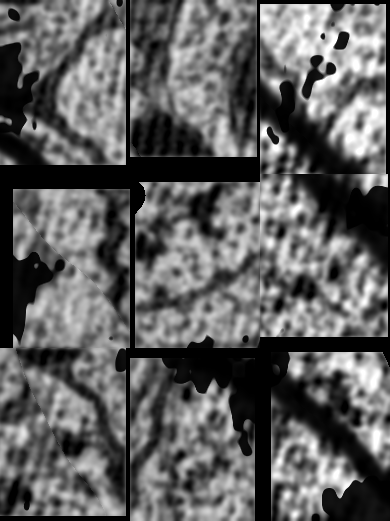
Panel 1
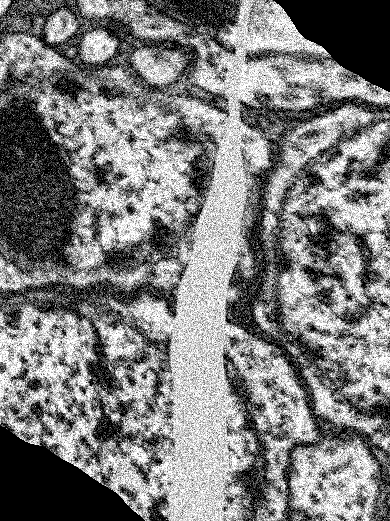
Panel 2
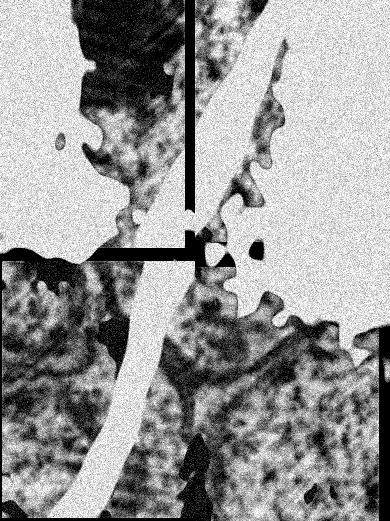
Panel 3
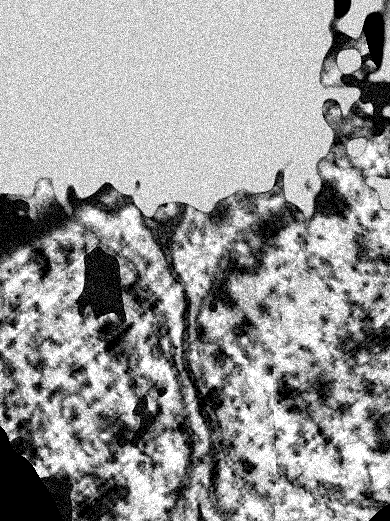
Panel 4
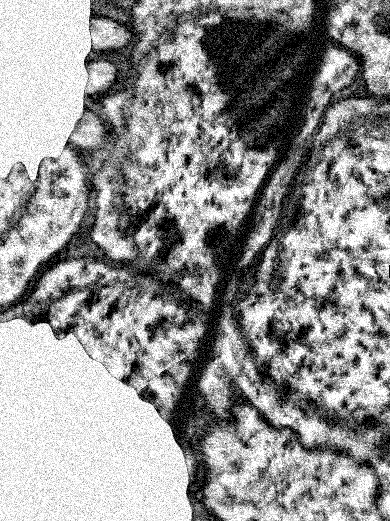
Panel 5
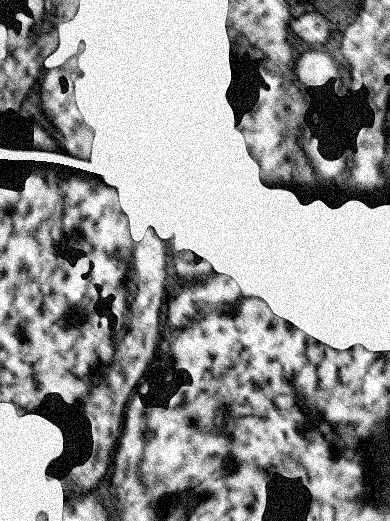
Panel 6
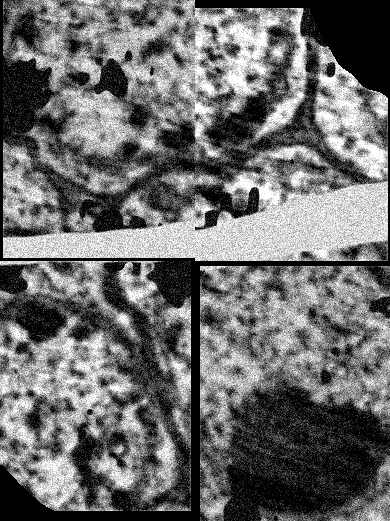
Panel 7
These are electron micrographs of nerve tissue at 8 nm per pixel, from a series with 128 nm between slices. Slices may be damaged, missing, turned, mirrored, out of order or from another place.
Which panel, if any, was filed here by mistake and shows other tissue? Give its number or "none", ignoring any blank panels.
none

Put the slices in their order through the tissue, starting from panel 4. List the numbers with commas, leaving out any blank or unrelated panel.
4, 1, 6, 2, 5, 7, 3

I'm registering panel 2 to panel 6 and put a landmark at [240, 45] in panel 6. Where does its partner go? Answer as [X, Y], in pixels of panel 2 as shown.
[33, 110]

